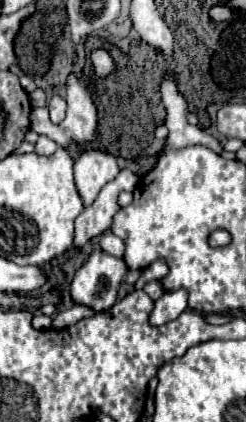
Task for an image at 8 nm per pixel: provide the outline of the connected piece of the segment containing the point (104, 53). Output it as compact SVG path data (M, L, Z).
M95 49L91 51L91 65L93 65L93 77L91 79L103 79L115 71L115 59L107 49Z

